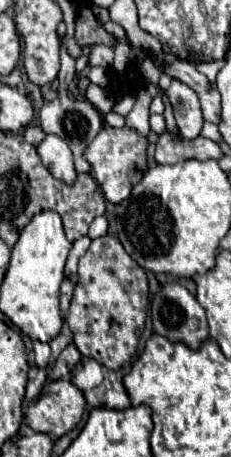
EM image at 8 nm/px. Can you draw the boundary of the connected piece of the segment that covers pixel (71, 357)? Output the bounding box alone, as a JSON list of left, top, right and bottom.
[49,344,81,380]

